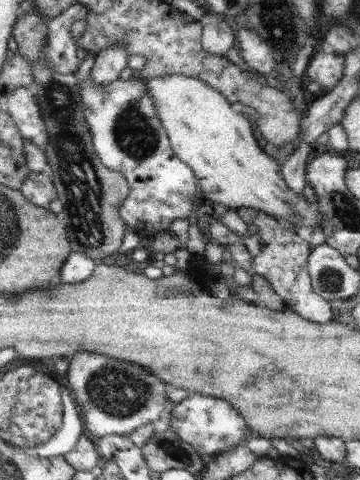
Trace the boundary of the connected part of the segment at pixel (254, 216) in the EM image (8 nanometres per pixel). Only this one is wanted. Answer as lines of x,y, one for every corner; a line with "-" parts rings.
241,207
238,209
238,213
244,221
248,224
255,224
259,230
261,252
252,260
252,273
260,273
265,276
289,309
306,320
322,322
322,324
335,320
335,311
330,306
330,300
314,290
308,268
309,256
313,248
311,248
306,234
293,231
263,211

